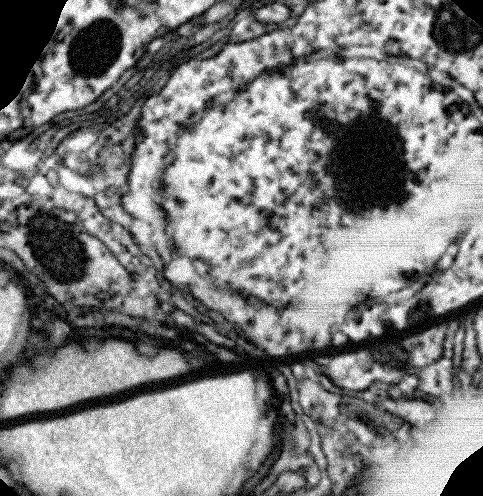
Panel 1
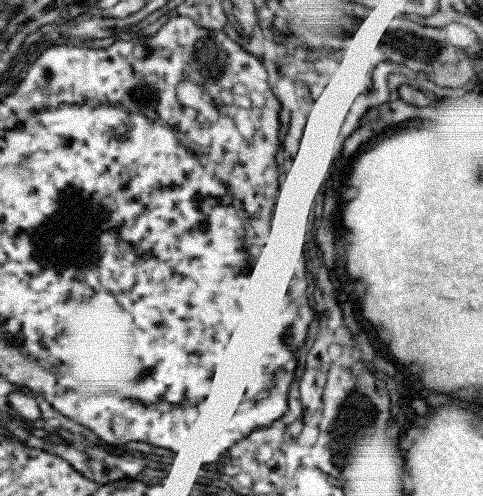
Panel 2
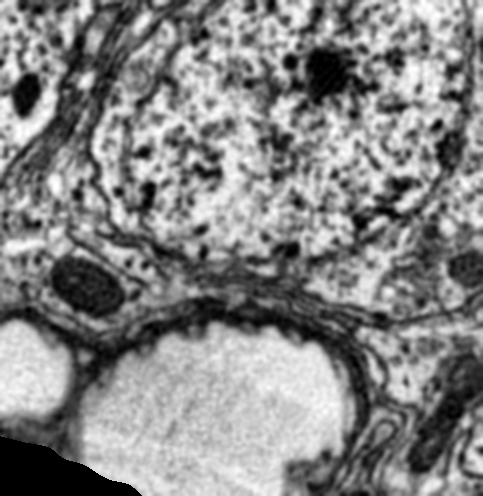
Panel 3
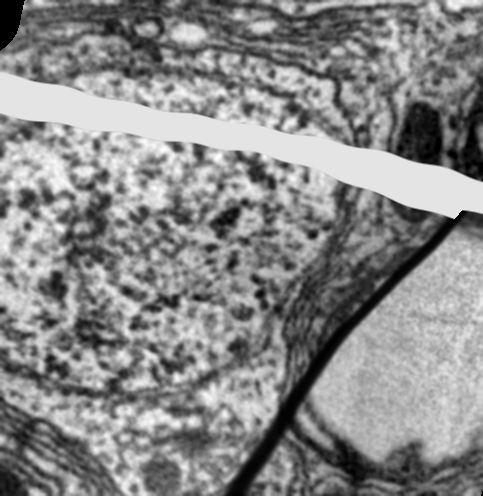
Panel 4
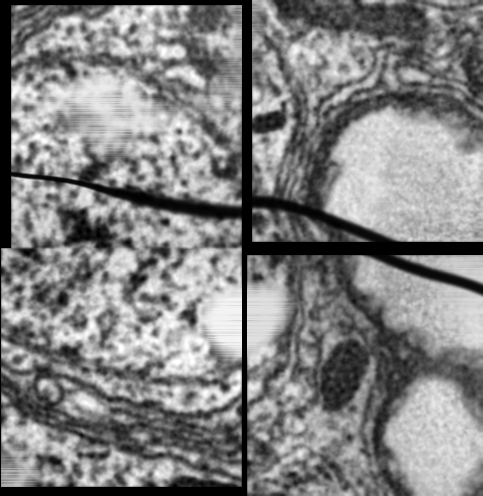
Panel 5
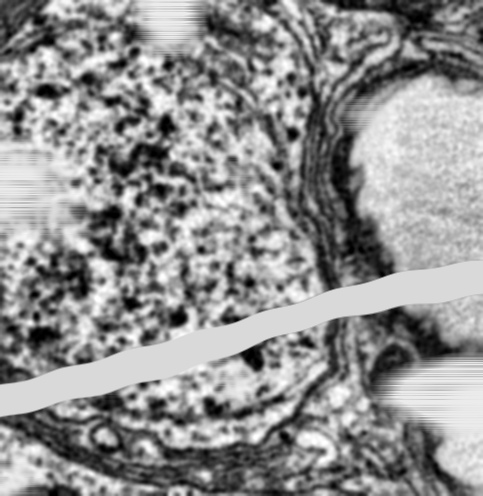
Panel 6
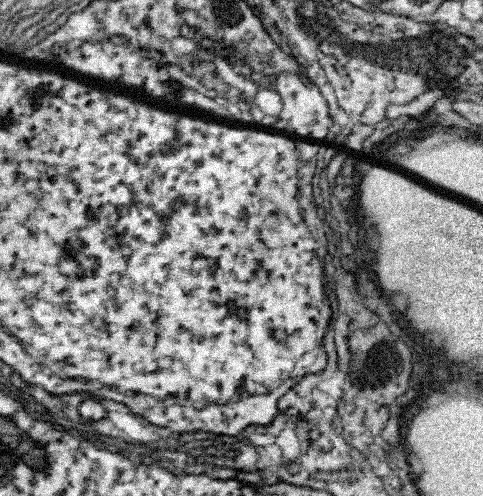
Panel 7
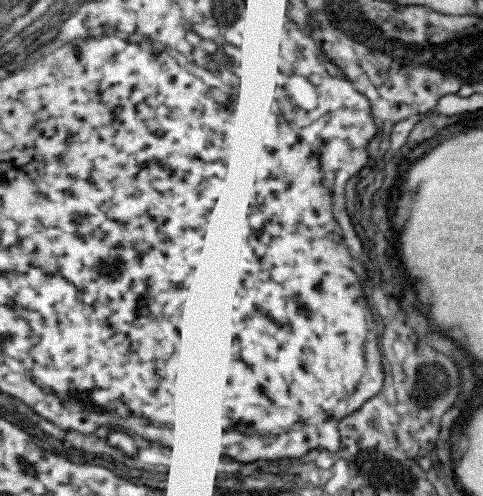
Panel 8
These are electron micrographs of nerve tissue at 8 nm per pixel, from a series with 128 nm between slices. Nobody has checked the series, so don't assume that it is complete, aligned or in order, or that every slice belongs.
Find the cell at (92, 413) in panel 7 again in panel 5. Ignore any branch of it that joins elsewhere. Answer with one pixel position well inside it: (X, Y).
(46, 386)

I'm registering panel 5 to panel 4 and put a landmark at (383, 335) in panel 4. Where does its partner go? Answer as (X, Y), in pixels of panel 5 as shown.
(390, 221)

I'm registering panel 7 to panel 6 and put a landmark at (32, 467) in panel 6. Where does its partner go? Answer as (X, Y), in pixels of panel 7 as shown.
(8, 428)

